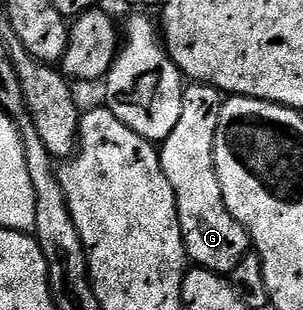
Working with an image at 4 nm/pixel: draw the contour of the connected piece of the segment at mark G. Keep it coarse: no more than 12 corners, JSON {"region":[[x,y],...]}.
{"region":[[182,92],[160,143],[187,259],[228,276],[251,249],[214,141],[224,95]]}

